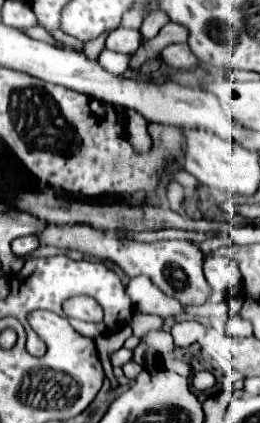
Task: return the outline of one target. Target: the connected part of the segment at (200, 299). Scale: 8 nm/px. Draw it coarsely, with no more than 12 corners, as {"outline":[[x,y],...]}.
{"outline":[[51,225],[45,245],[147,275],[181,305],[205,305],[203,253],[189,241],[135,243],[89,225]]}

